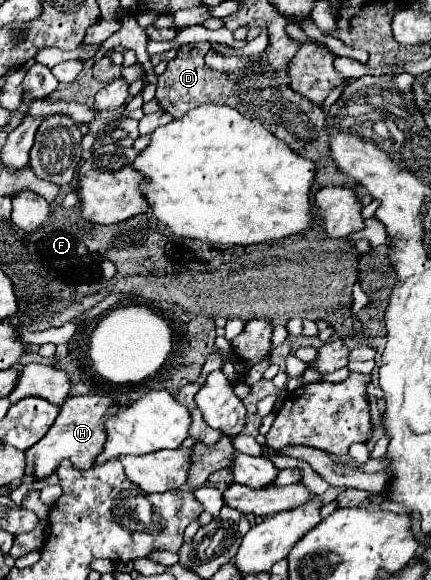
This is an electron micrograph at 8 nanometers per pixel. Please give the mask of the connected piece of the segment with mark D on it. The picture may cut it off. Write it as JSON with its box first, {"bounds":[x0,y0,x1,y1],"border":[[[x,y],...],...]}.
{"bounds":[156,41,354,187],"border":[[[200,41],[200,43],[188,43],[182,45],[176,53],[176,57],[166,65],[166,71],[158,77],[156,83],[156,101],[164,111],[180,119],[186,115],[186,111],[210,101],[210,103],[222,103],[238,109],[244,117],[258,119],[262,125],[274,125],[272,133],[292,145],[292,149],[302,155],[302,157],[320,157],[316,161],[318,173],[316,181],[324,187],[330,185],[348,185],[354,187],[354,179],[342,175],[338,167],[334,165],[330,157],[330,139],[326,131],[326,113],[322,107],[312,103],[310,99],[302,97],[300,93],[292,91],[292,87],[286,87],[286,83],[262,83],[262,55],[250,57],[250,63],[244,69],[238,69],[234,73],[222,73],[212,71],[206,63],[204,57],[210,51],[212,43],[210,41]]]}

